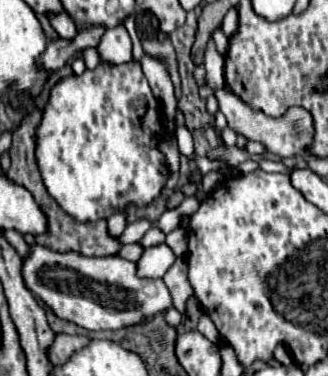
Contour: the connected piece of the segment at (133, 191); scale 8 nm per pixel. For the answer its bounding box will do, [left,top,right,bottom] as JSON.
[36,61,166,221]

